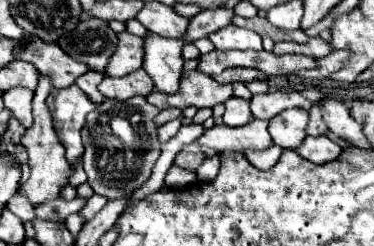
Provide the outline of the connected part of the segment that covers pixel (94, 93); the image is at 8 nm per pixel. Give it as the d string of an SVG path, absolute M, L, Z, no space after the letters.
M91 70L91 72L87 72L87 74L83 74L83 76L79 76L77 80L75 80L75 84L93 100L93 102L101 102L103 100L103 94L97 90L97 86L99 86L99 82L101 82L101 78L103 78L103 74L101 72L95 72L95 70Z

